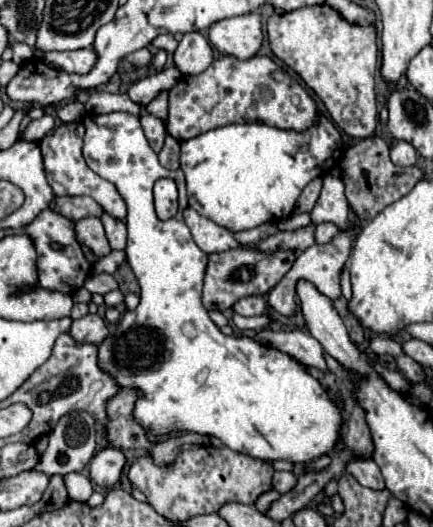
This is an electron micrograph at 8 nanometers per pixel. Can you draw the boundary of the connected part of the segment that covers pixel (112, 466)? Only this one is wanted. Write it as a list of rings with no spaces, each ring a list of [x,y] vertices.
[[[103,448],[91,458],[91,482],[103,488],[113,488],[123,472],[125,456],[117,448]]]

